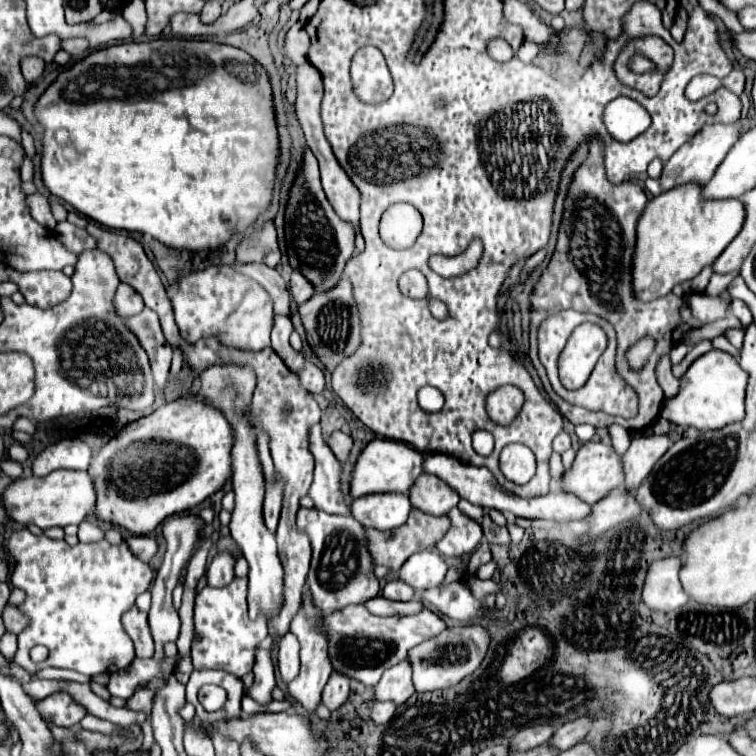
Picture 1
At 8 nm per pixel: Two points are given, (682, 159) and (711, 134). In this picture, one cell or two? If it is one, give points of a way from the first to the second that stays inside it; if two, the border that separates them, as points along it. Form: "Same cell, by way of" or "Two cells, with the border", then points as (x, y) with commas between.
Same cell, by way of (699, 151)

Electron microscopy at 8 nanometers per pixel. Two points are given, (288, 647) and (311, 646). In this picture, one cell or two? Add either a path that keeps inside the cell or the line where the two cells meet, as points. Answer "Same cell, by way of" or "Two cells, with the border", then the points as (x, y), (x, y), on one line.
Two cells, with the border (286, 685), (290, 684), (290, 681), (293, 681), (298, 676), (301, 665), (299, 658), (301, 645), (298, 638), (289, 630)

